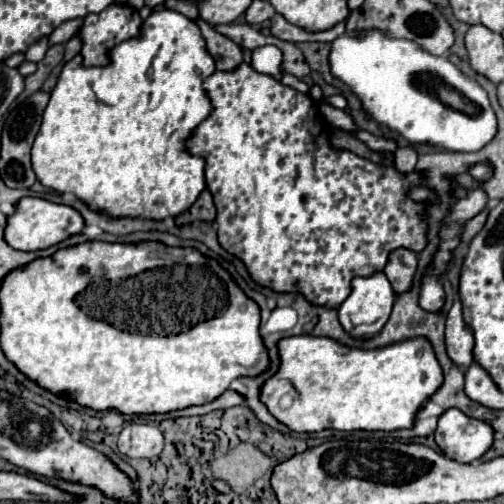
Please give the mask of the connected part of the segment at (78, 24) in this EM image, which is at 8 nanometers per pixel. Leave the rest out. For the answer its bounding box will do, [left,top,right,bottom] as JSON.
[48,19,83,45]

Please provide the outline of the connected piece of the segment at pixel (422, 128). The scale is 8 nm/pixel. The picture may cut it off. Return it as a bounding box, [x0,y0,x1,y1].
[330,31,498,151]

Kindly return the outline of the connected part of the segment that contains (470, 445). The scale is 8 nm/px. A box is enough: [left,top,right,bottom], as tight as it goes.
[434,409,494,463]

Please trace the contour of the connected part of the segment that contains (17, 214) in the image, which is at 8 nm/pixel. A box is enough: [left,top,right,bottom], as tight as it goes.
[4,197,84,251]

